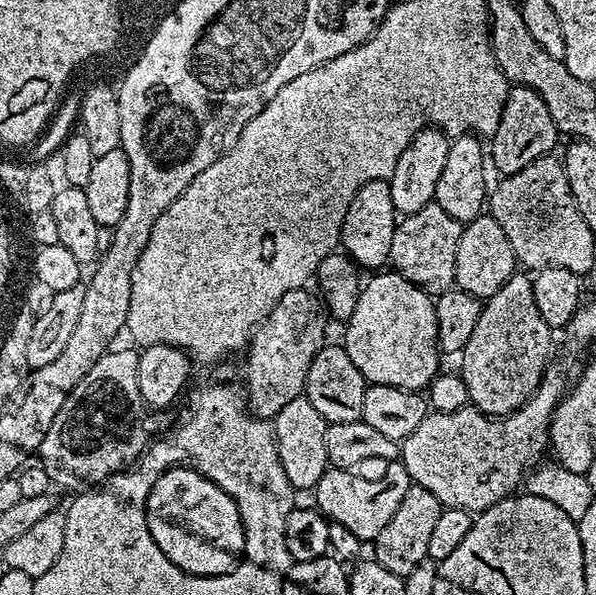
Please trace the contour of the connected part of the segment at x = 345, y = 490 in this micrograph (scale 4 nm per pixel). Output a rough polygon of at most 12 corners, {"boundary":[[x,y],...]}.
{"boundary":[[402,462],[380,479],[328,469],[314,506],[374,541],[413,486]]}

